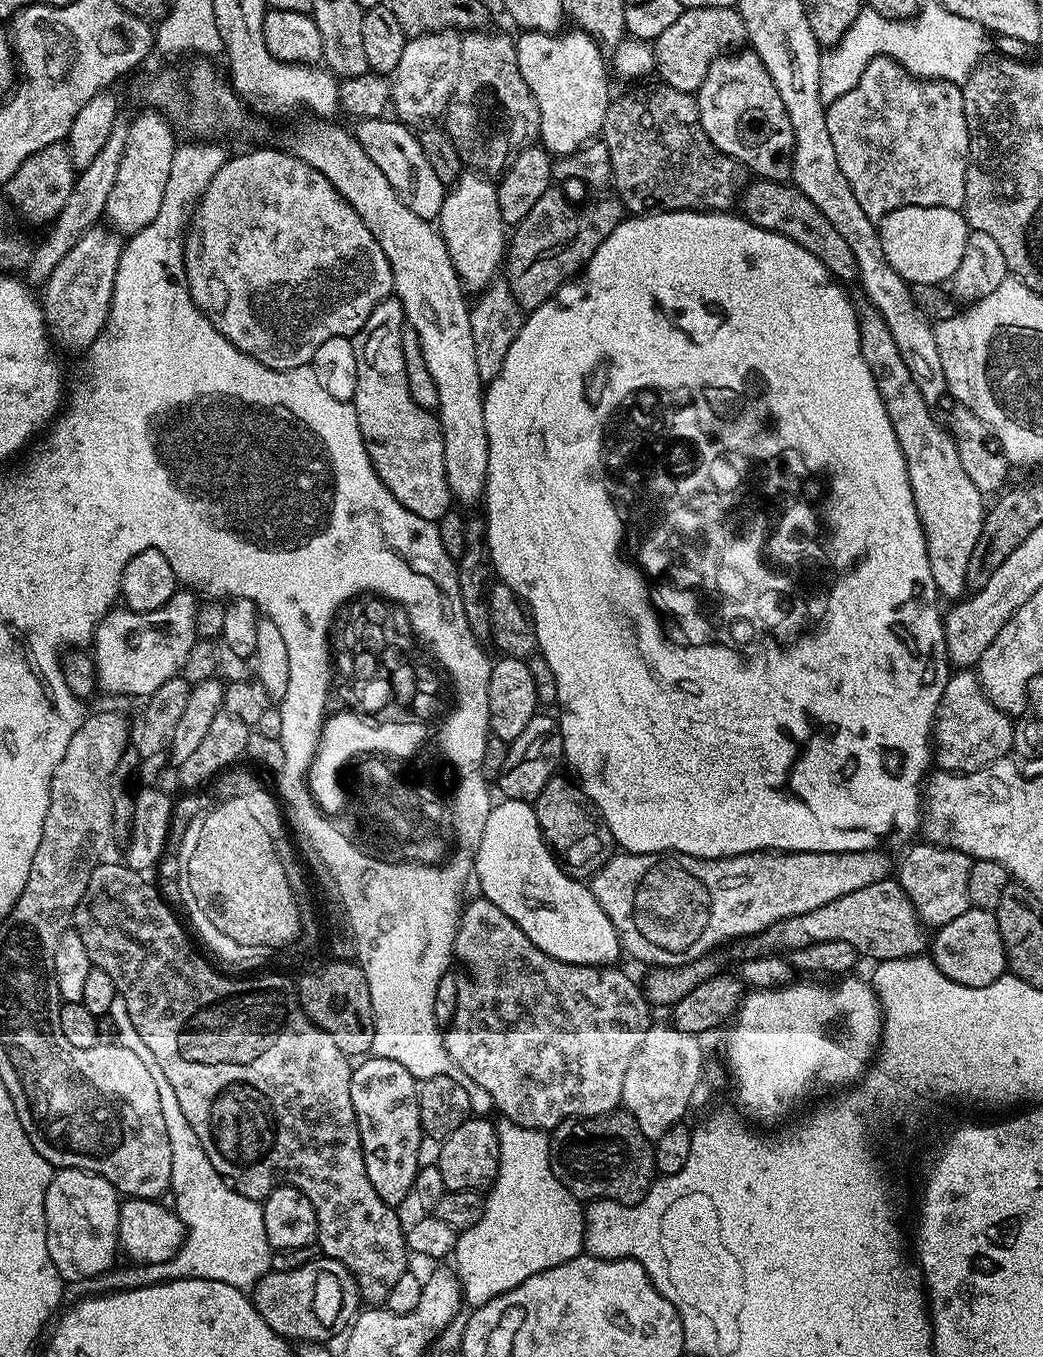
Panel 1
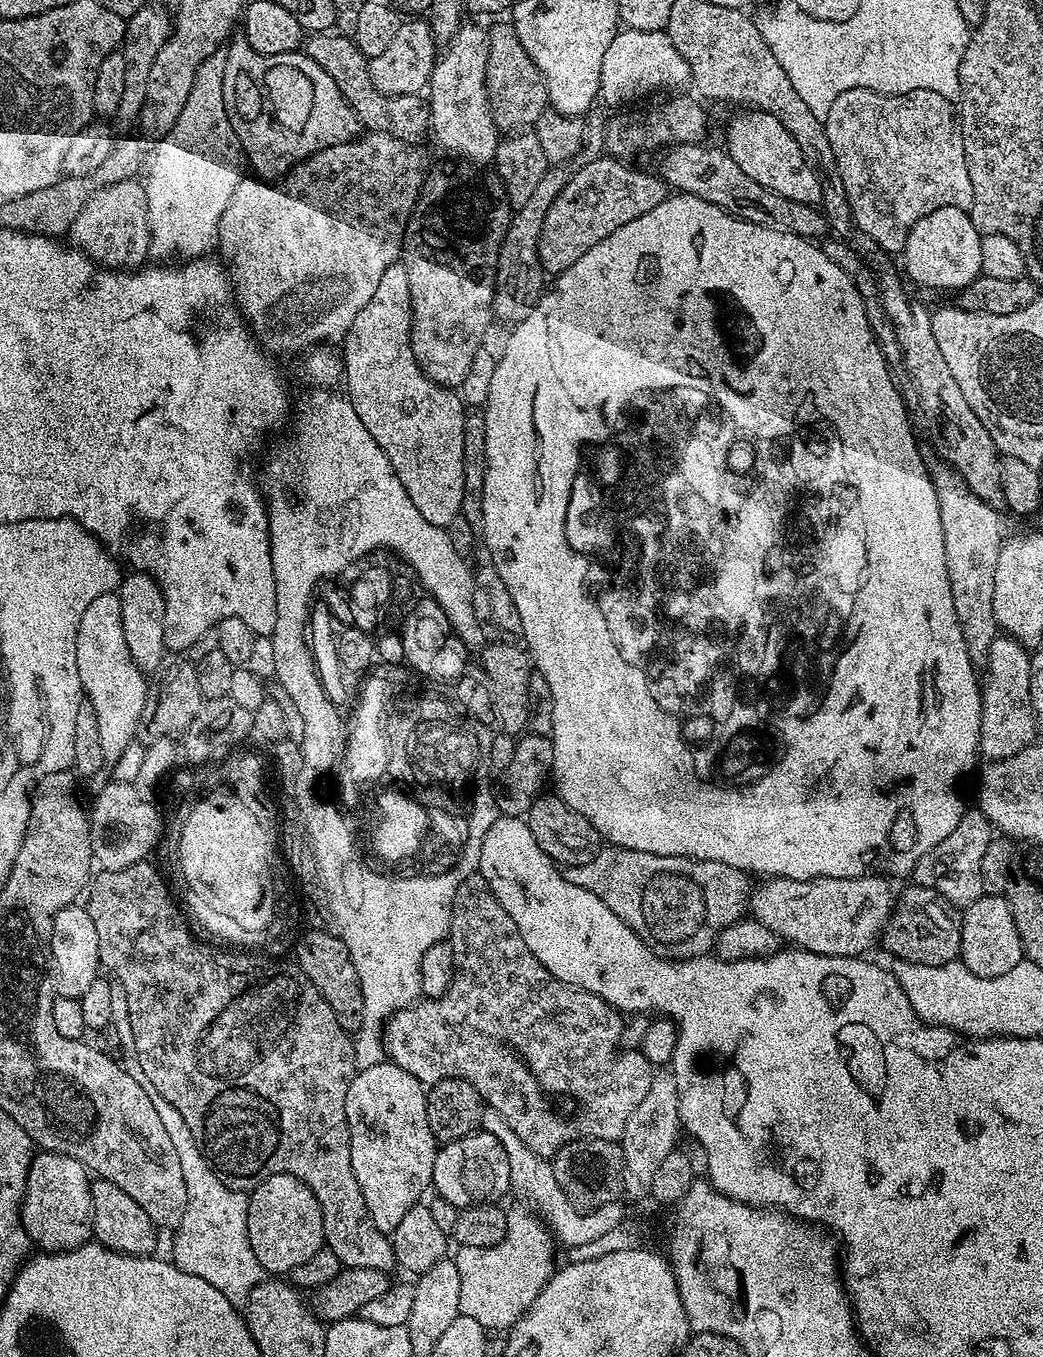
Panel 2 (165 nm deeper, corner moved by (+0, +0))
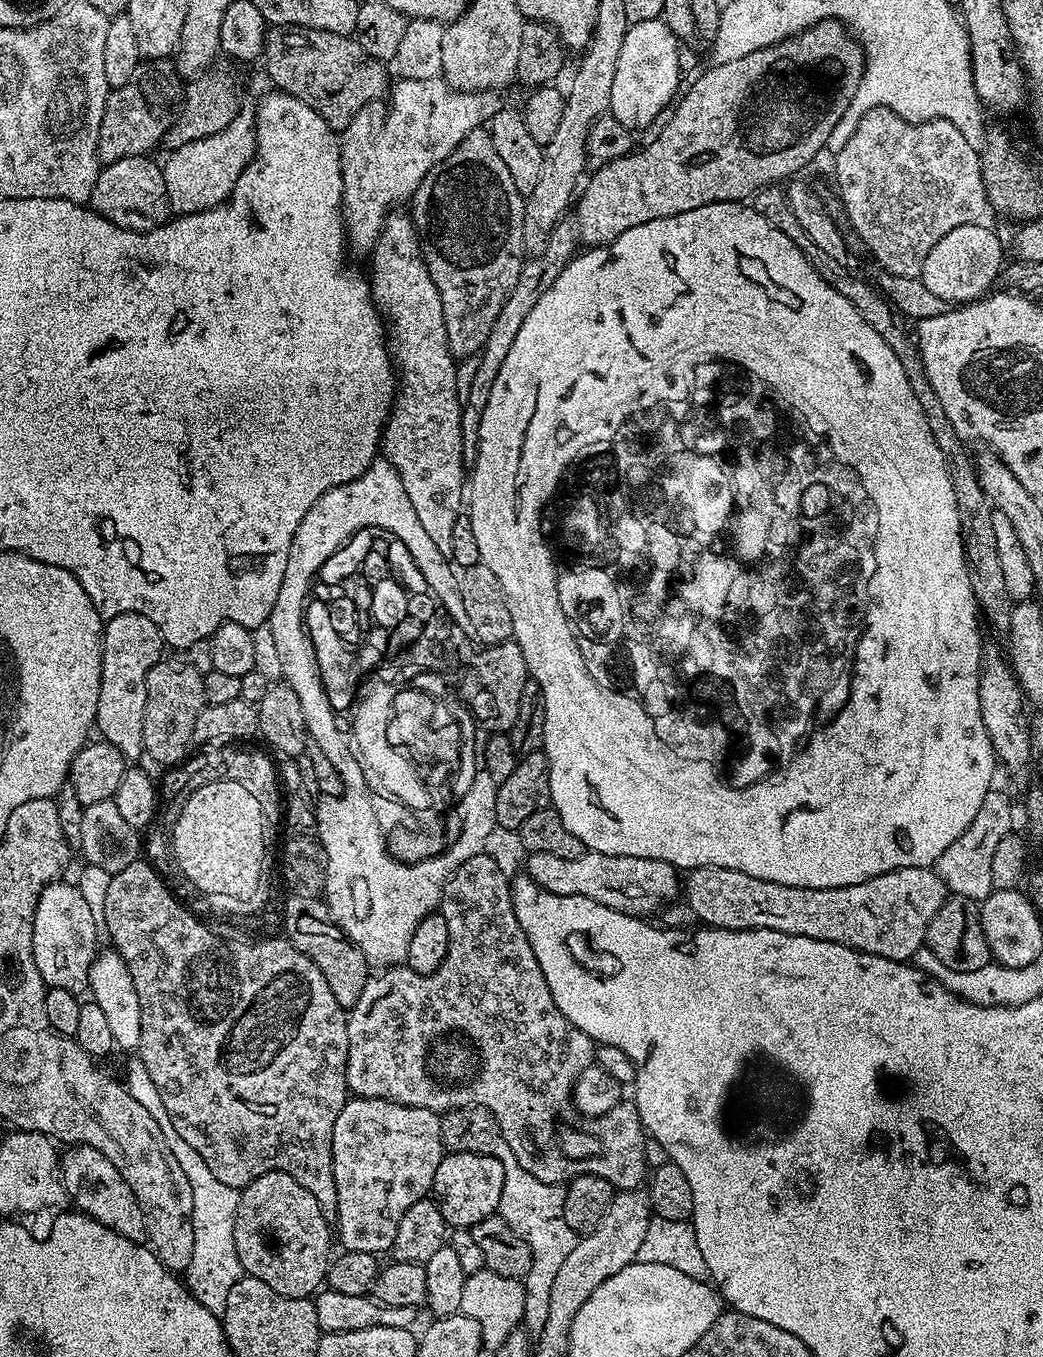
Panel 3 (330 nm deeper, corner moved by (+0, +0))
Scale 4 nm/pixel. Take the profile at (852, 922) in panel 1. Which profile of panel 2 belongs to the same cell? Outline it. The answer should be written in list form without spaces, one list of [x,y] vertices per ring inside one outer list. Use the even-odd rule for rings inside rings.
[[[912,882],[904,893],[899,893],[892,910],[892,919],[884,927],[882,933],[882,948],[897,960],[906,962],[918,962],[918,966],[942,966],[953,963],[960,955],[960,921],[957,913],[947,900],[941,898],[934,890],[926,886]]]

